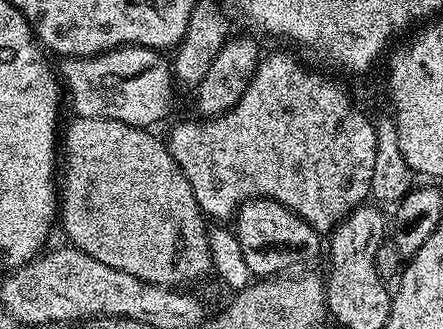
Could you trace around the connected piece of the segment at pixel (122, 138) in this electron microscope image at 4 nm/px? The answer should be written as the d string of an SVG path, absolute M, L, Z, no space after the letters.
M76 116L63 129L64 132L64 173L58 176L58 224L64 227L64 232L68 235L67 243L71 247L82 250L90 254L90 258L98 258L106 266L114 266L114 270L122 270L122 274L134 274L147 284L157 284L163 288L183 289L186 284L192 284L195 280L200 280L204 275L213 271L210 246L208 238L210 233L206 223L206 217L201 212L198 202L194 198L194 190L190 190L190 182L186 182L186 174L174 162L170 154L167 143L155 136L155 131L147 128L135 128L126 122L114 122L113 120L95 120L85 116Z

